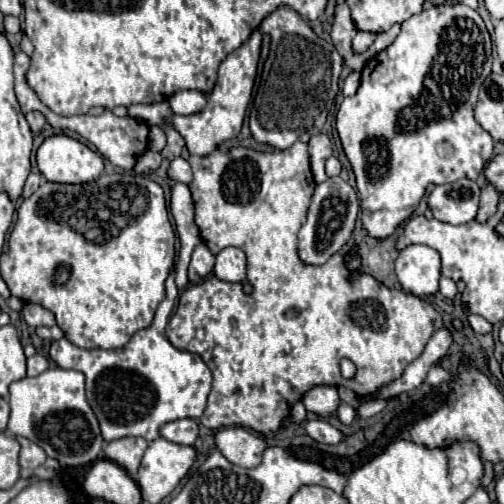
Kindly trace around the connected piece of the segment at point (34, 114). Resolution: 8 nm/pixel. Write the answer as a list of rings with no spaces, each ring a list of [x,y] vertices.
[[[31,111],[31,113],[27,113],[25,117],[27,117],[27,121],[29,121],[29,127],[31,127],[33,135],[37,135],[37,133],[43,129],[43,125],[45,125],[43,115],[41,115],[39,111]]]

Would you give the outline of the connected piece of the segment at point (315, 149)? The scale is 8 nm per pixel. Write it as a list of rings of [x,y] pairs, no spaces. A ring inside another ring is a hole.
[[[319,133],[313,136],[308,142],[308,151],[311,155],[311,171],[317,183],[327,181],[325,175],[325,161],[333,155],[333,147],[329,137]]]

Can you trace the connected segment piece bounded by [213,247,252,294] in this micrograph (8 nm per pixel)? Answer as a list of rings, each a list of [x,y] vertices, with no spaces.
[[[225,247],[223,251],[219,251],[213,273],[221,281],[242,282],[245,293],[250,294],[252,292],[250,284],[245,281],[247,257],[245,257],[245,251],[239,249],[239,247]]]

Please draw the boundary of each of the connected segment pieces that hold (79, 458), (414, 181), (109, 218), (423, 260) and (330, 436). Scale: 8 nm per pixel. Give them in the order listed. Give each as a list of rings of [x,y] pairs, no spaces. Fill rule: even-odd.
[[[51,367],[37,377],[25,377],[9,387],[11,419],[7,429],[35,441],[49,457],[65,467],[81,467],[103,457],[101,429],[85,397],[85,375],[81,371]]]
[[[455,3],[431,7],[409,17],[401,25],[397,39],[365,63],[361,85],[353,97],[345,97],[339,105],[335,125],[357,177],[363,225],[371,237],[389,237],[401,221],[409,219],[429,183],[441,185],[481,175],[493,157],[495,141],[487,131],[481,131],[473,117],[473,107],[483,81],[491,75],[491,61],[491,39],[481,15],[467,5]]]
[[[111,173],[111,175],[101,175],[97,181],[93,183],[85,183],[85,185],[59,185],[59,183],[49,183],[43,181],[43,185],[29,197],[23,199],[19,211],[17,211],[17,223],[13,227],[13,233],[9,235],[9,253],[5,253],[1,257],[1,277],[5,279],[5,283],[11,289],[11,295],[19,297],[21,301],[29,301],[29,303],[37,303],[45,309],[49,309],[55,319],[57,325],[65,331],[65,337],[79,345],[79,347],[101,347],[101,349],[119,349],[125,347],[125,343],[129,343],[129,339],[149,327],[153,323],[155,311],[159,307],[159,303],[165,297],[165,279],[169,275],[169,269],[175,261],[175,235],[173,235],[173,227],[169,223],[169,213],[167,213],[167,203],[165,203],[165,193],[163,187],[143,175],[137,173]]]
[[[425,245],[403,249],[395,261],[395,273],[403,291],[417,297],[427,297],[439,289],[439,253]]]
[[[313,419],[313,421],[307,421],[305,425],[307,433],[319,441],[319,443],[329,443],[329,445],[337,445],[345,439],[345,433],[339,431],[337,427],[333,427],[331,423],[327,423],[325,419]]]

